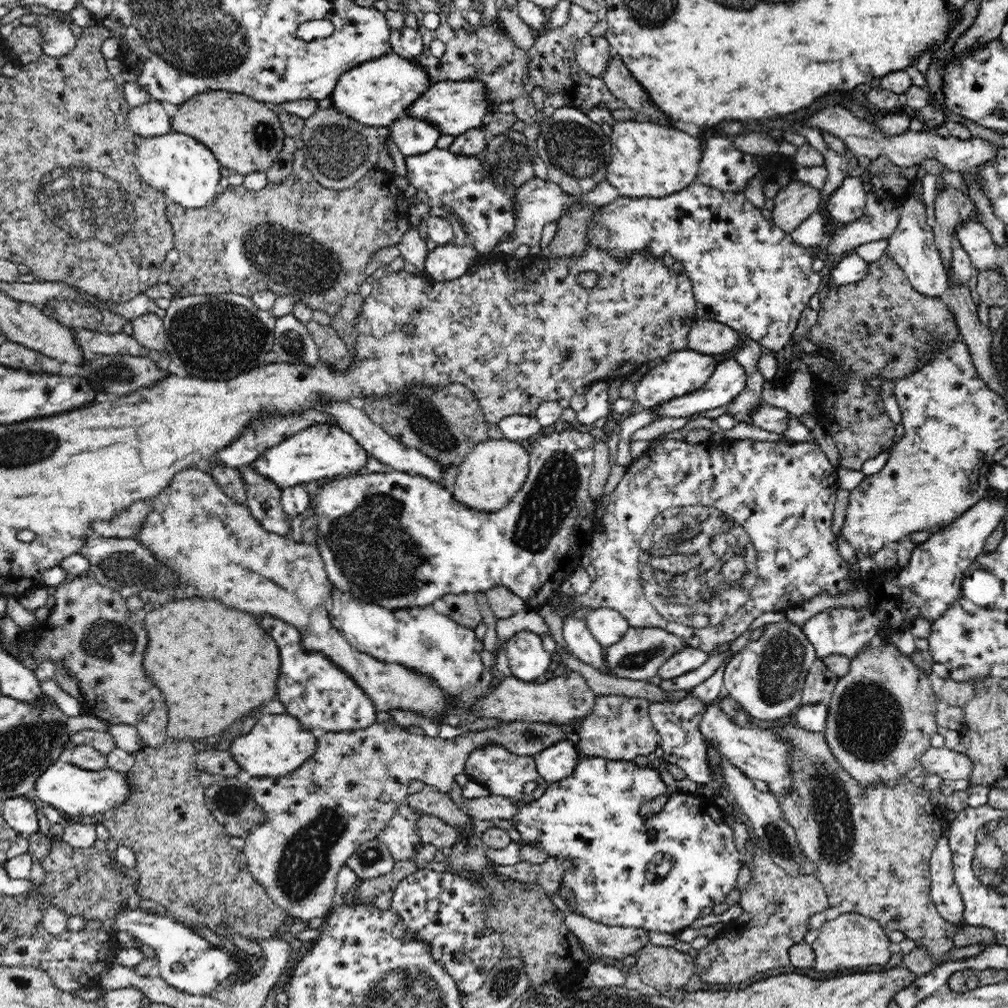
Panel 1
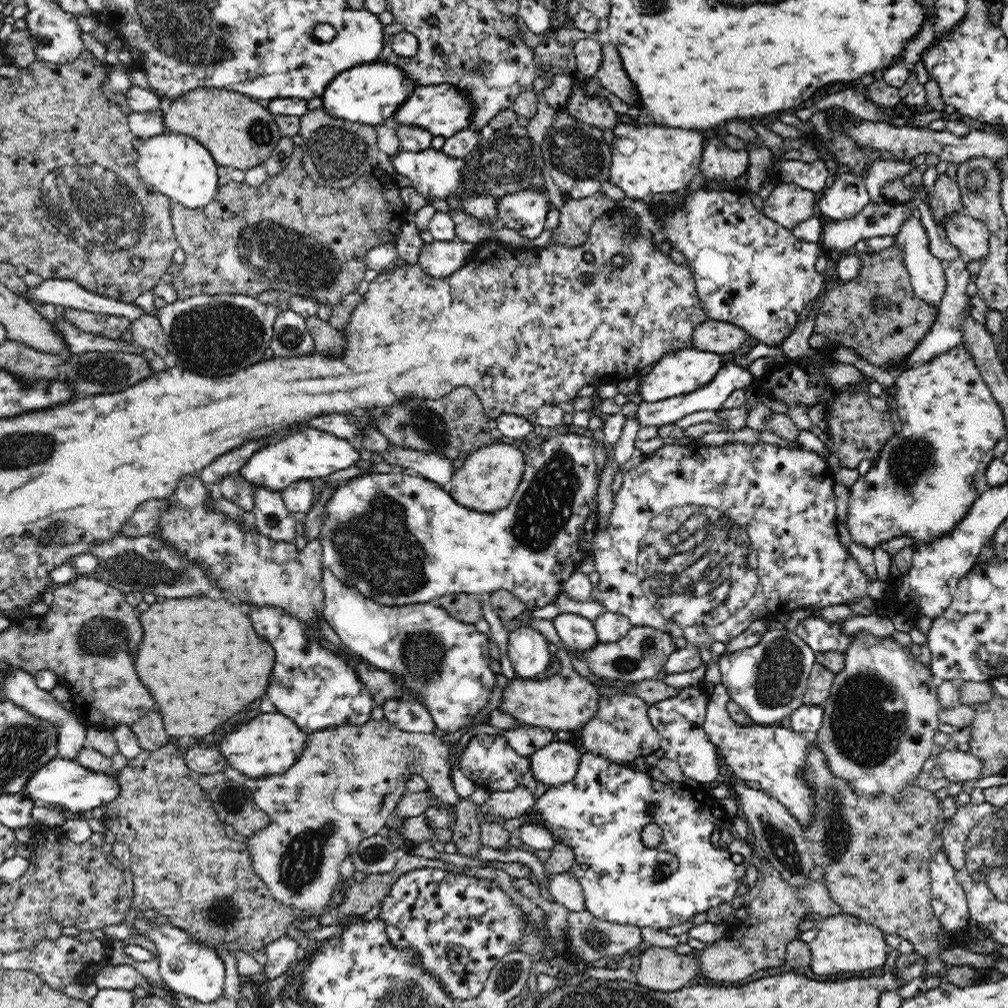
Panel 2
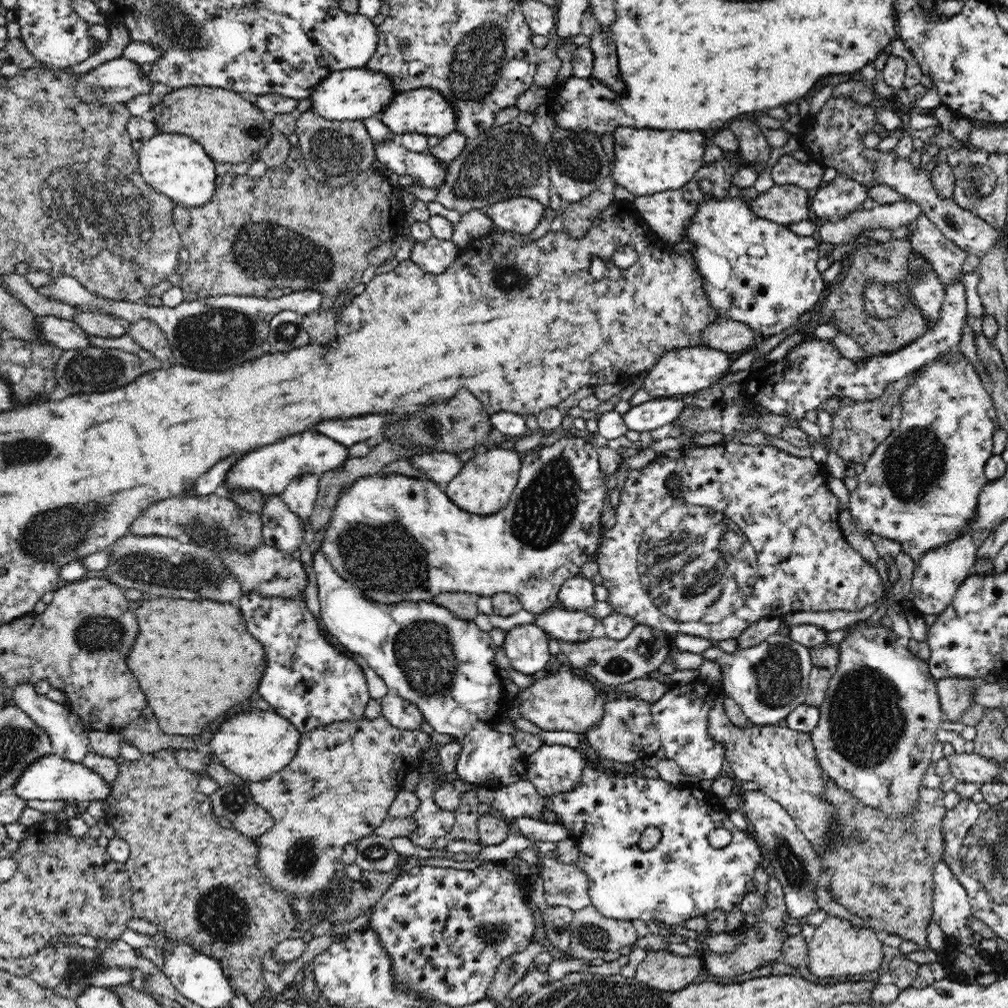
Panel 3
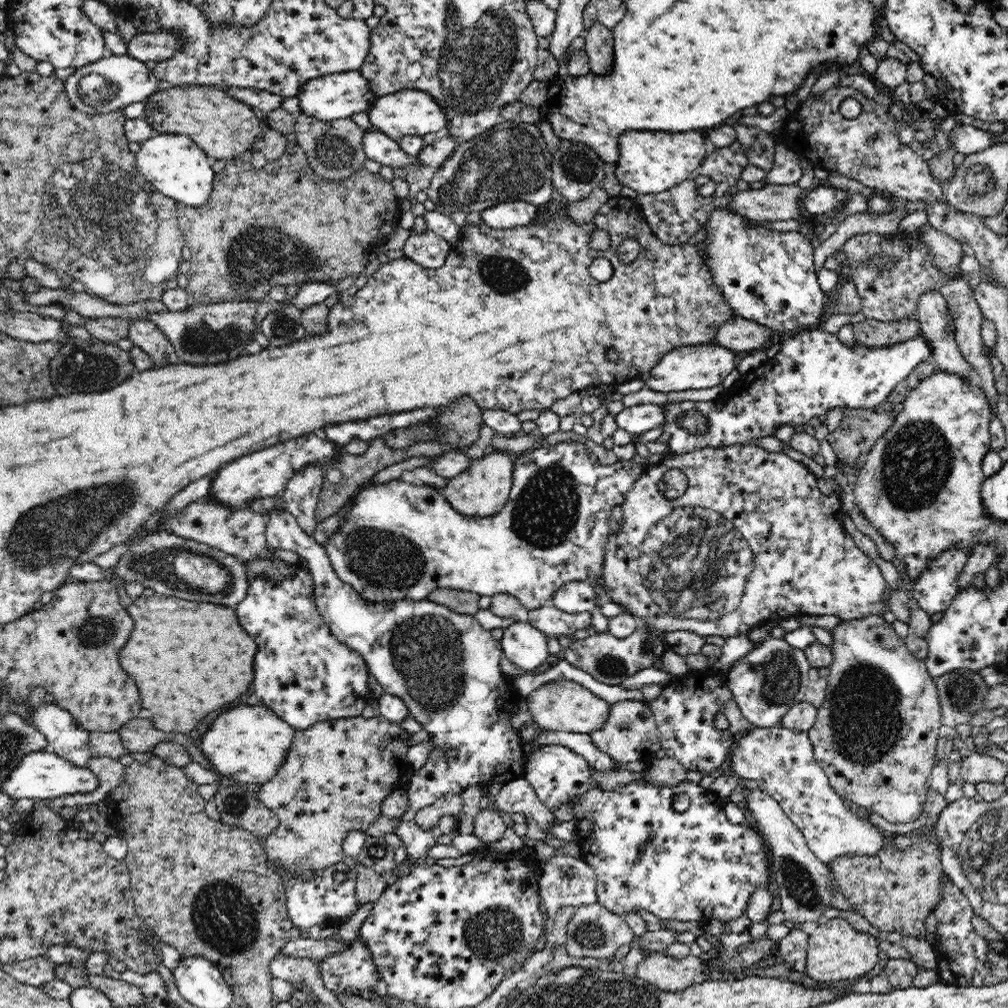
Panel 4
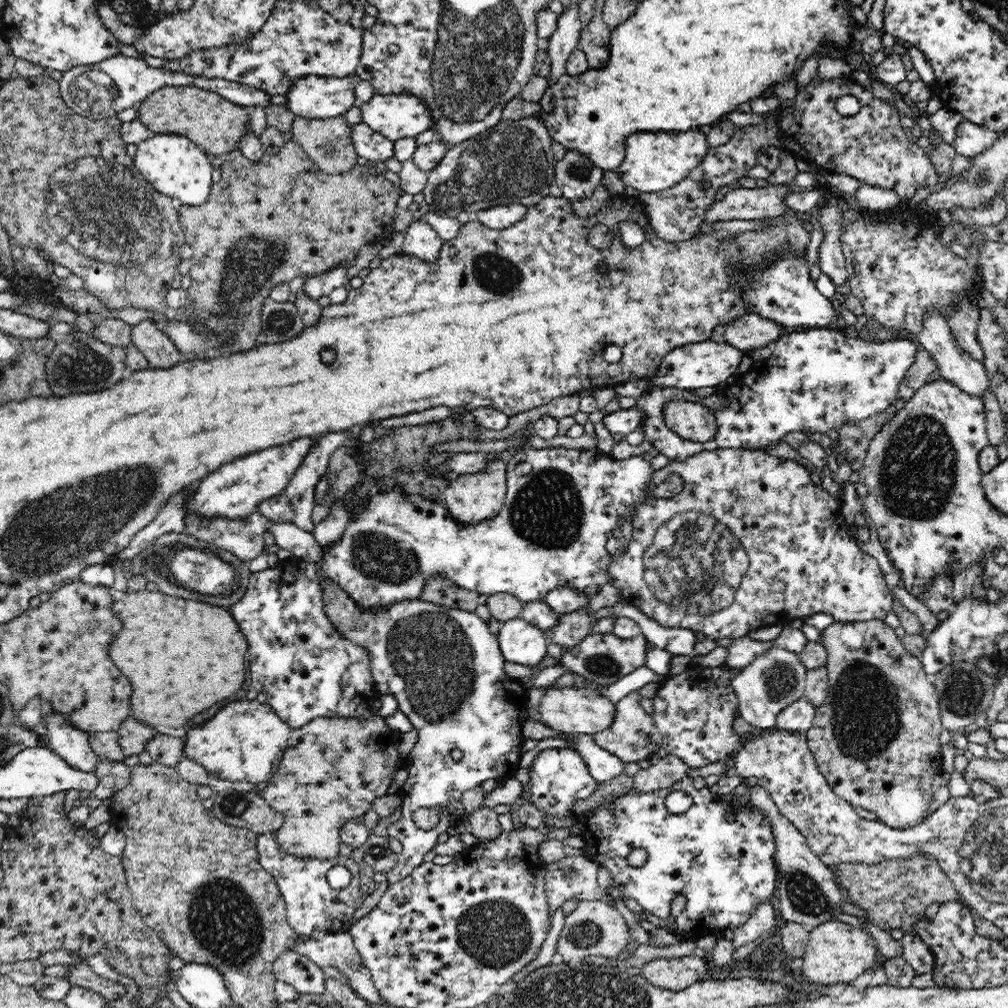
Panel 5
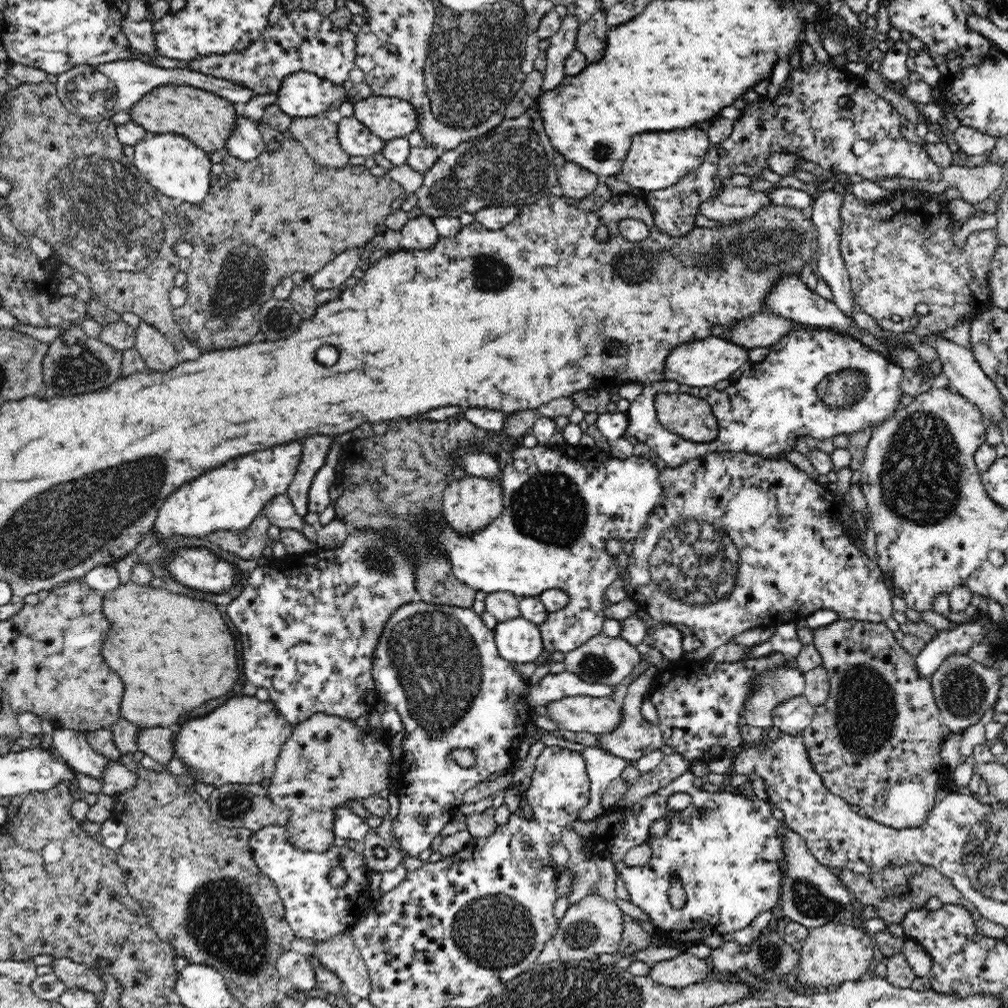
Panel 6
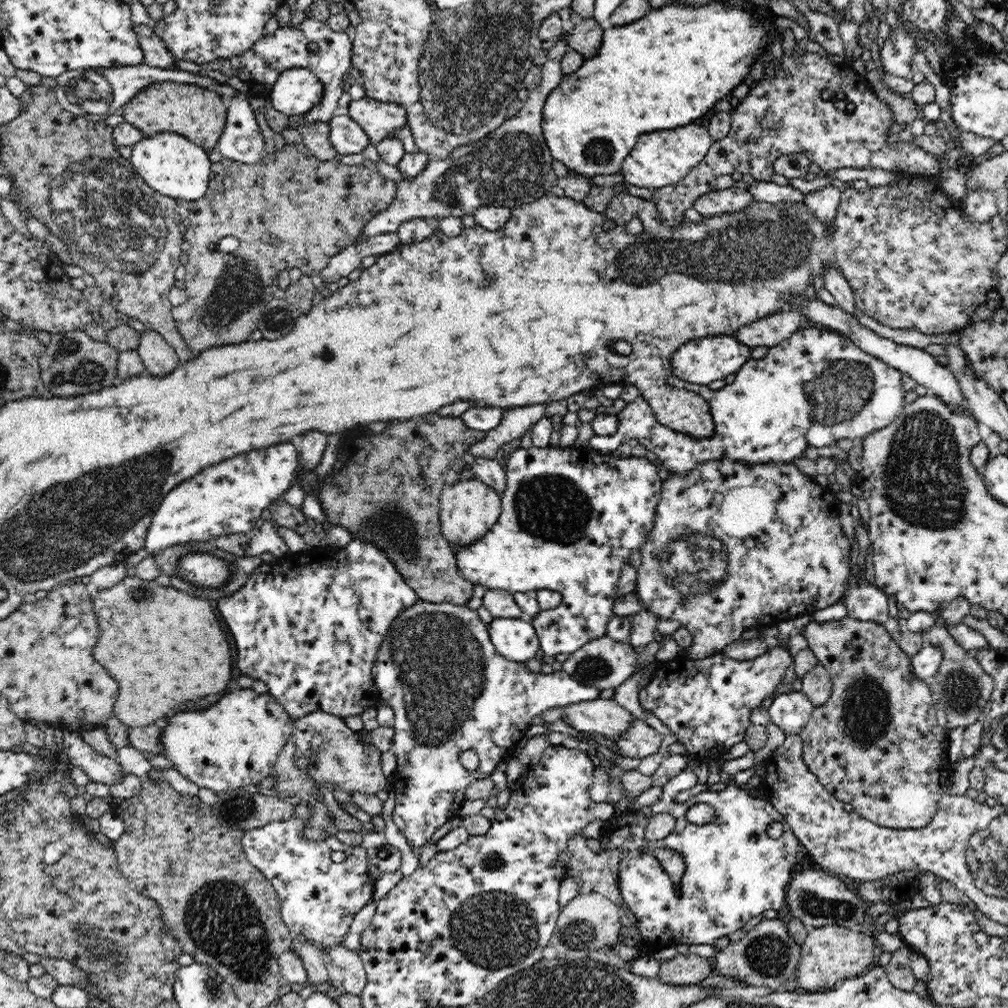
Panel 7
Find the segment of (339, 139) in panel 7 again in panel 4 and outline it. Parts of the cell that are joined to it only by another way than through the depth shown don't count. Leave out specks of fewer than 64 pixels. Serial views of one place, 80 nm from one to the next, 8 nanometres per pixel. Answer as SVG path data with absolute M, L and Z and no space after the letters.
M364 131L362 137L364 154L368 159L376 161L388 167L404 167L408 170L410 166L420 165L418 156L410 157L400 149L400 142L386 136L380 131Z

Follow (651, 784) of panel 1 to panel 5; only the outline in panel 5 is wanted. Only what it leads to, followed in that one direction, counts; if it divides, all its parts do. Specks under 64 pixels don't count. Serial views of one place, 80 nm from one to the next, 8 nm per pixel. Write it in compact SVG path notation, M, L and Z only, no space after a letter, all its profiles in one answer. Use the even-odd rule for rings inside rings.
M686 776L668 788L656 792L635 792L633 788L628 793L612 799L607 805L592 809L586 813L583 820L578 820L584 839L584 856L603 865L611 872L613 886L609 890L614 898L603 899L613 905L613 901L623 901L623 897L633 898L646 913L662 920L670 918L671 903L676 894L684 894L686 905L681 914L675 916L672 931L679 937L696 938L697 936L721 933L727 927L742 926L758 906L776 904L776 861L774 860L774 835L772 825L764 817L760 809L751 806L746 800L737 801L732 796L722 796L712 793L708 787L695 788L692 778ZM682 790L693 798L692 806L684 814L670 814L665 805L665 798L671 792ZM728 806L733 806L733 814L728 813ZM634 848L645 848L648 858L643 866L628 865L626 857Z

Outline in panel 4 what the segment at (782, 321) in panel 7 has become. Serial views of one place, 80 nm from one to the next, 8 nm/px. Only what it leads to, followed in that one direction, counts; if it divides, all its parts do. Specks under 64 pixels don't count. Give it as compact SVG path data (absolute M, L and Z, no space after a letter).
M734 315L715 331L714 341L739 355L753 352L777 340L778 334L754 320Z

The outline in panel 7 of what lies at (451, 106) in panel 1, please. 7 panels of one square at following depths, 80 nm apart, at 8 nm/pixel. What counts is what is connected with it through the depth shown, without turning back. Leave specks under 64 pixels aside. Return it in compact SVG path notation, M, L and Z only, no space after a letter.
M363 97L351 100L349 115L368 135L369 142L376 145L394 131L407 127L407 112L401 104Z

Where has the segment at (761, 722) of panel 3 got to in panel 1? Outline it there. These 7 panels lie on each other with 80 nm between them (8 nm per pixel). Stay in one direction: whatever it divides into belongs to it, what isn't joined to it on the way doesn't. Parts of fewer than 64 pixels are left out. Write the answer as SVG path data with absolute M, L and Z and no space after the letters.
M782 616L764 626L748 647L728 659L723 684L728 696L744 708L750 719L780 720L803 705L804 682L817 659L802 627Z

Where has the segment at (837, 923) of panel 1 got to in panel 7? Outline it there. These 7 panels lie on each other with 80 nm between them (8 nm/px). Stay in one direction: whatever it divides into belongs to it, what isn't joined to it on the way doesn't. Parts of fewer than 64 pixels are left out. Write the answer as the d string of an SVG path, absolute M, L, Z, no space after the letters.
M840 925L810 928L801 944L801 957L796 972L799 988L804 992L832 989L846 979L864 974L873 958L874 939L869 933L856 933Z

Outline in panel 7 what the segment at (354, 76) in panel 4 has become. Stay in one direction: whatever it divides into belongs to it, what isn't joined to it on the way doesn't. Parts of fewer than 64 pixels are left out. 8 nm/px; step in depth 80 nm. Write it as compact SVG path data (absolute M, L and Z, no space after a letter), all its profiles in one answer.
M304 67L289 68L280 73L268 92L269 104L291 118L302 117L318 106L323 92L323 84L312 71Z

